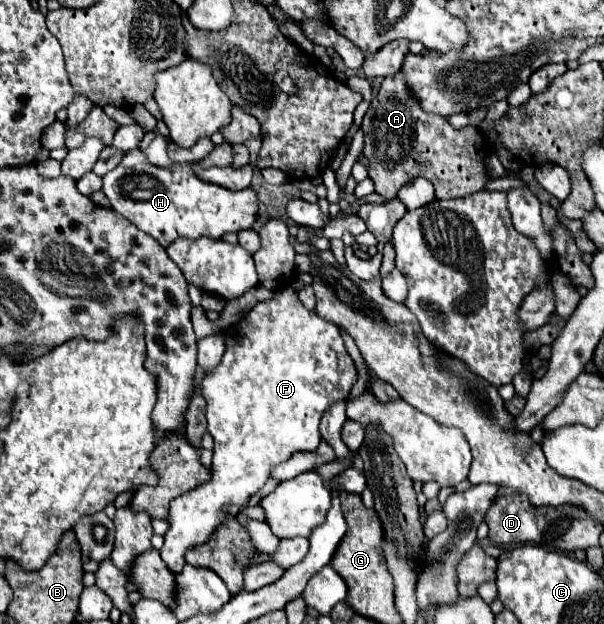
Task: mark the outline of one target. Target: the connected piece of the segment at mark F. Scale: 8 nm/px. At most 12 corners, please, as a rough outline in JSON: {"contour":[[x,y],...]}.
{"contour":[[293,288],[227,328],[203,378],[211,480],[175,498],[161,558],[239,514],[321,442],[357,382]]}

